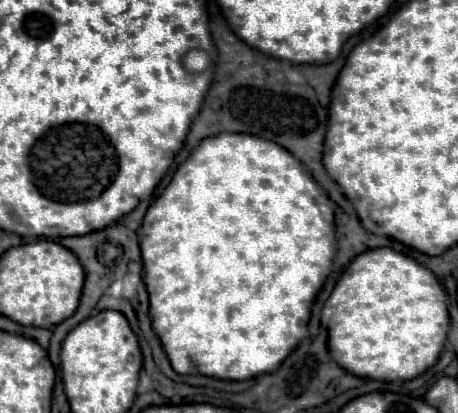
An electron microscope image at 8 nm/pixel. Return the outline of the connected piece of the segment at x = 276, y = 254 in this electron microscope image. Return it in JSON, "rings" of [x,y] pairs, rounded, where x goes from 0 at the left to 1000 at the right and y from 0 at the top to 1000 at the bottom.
{"rings":[[[478,322],[434,346],[434,356],[413,375],[413,385],[400,400],[391,400],[356,472],[321,506],[312,525],[312,545],[303,554],[317,690],[330,734],[330,753],[325,753],[330,782],[386,903],[452,908],[452,913],[509,918],[509,923],[548,918],[574,903],[596,903],[609,889],[609,879],[653,835],[653,826],[675,816],[670,782],[679,763],[679,738],[718,668],[731,620],[727,511],[731,511],[731,492],[718,482],[714,462],[697,453],[679,429],[679,419],[666,409],[666,400],[653,385],[644,385],[627,361],[618,361],[609,346],[552,332],[539,322]]]}

